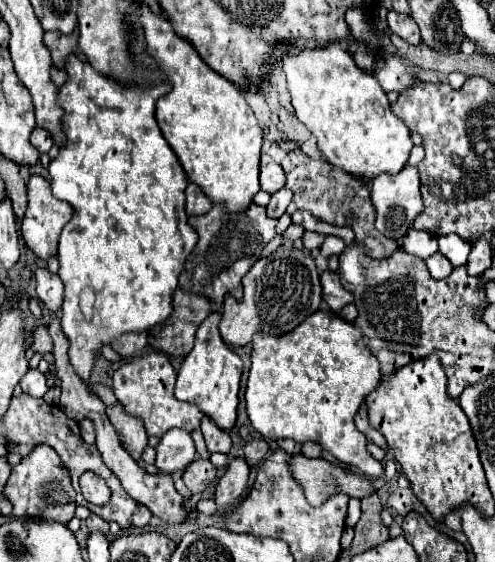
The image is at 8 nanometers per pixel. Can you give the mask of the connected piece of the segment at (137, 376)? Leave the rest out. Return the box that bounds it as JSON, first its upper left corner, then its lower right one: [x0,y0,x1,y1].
[114,352,204,438]

